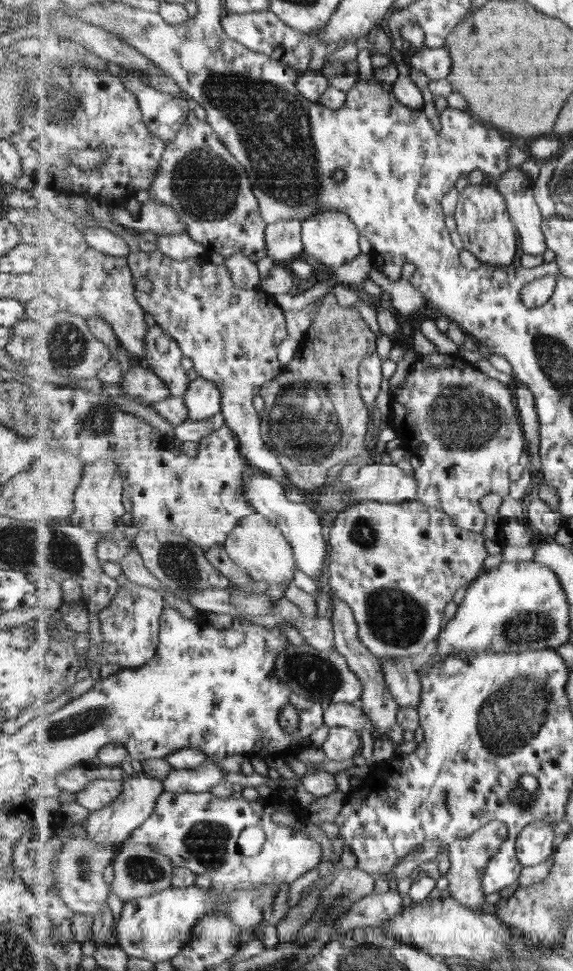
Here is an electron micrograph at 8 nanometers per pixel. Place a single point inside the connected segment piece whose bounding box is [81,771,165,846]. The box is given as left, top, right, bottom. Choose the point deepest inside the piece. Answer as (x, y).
(112, 825)

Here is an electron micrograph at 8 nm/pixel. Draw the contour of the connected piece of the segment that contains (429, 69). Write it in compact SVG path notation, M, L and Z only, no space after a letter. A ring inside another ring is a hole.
M423 47L413 55L410 66L422 71L431 80L443 80L451 74L453 60L446 47Z

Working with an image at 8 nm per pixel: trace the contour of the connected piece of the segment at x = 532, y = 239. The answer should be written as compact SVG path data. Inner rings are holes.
M511 166L509 172L496 182L496 187L508 201L508 212L518 229L521 253L548 257L548 245L542 230L543 217L534 196L535 182L527 180L519 166Z

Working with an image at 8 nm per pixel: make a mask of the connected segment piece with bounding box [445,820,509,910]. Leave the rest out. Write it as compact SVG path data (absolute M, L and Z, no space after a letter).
M495 820L471 836L455 840L450 844L450 868L445 877L448 880L451 897L455 897L459 903L476 910L485 904L485 894L481 887L481 870L485 870L491 858L499 852L499 846L507 840L507 836L509 836L507 826L502 821Z

